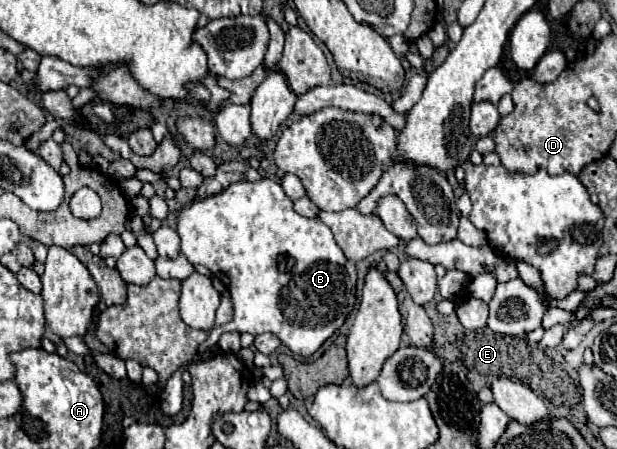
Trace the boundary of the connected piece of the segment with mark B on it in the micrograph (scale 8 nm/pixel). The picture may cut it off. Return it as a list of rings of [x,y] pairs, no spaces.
[[[274,179],[256,183],[242,181],[226,191],[194,201],[176,211],[176,231],[180,235],[180,251],[192,265],[206,265],[230,291],[234,303],[234,319],[228,325],[214,327],[208,345],[216,343],[216,335],[224,331],[238,333],[274,333],[296,355],[310,357],[322,343],[342,327],[356,303],[356,267],[336,245],[332,231],[320,219],[308,219],[292,209],[292,199]]]

